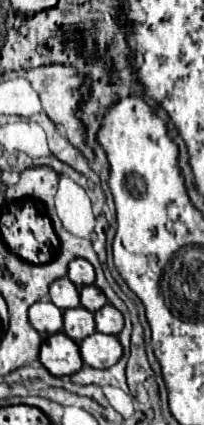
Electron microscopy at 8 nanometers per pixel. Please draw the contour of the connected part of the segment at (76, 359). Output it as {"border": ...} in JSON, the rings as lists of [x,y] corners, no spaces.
{"border":[[[53,333],[43,341],[39,359],[55,377],[73,375],[83,365],[79,345],[65,333]]]}

